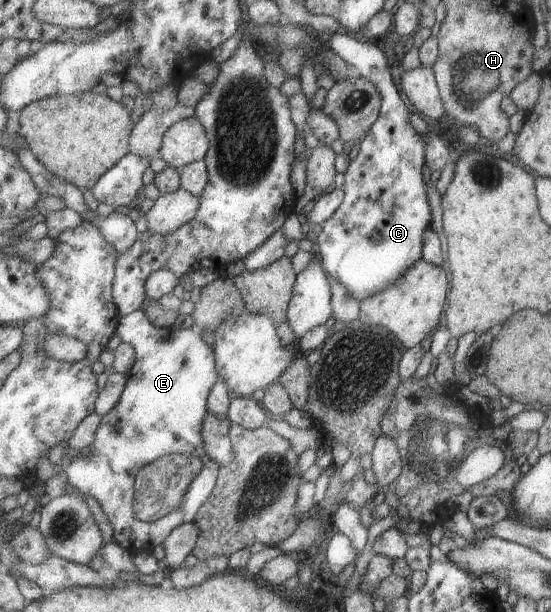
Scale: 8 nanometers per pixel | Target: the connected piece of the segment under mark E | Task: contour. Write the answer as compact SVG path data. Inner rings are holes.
M141 309L128 317L122 317L117 334L123 343L115 351L116 359L113 367L115 372L129 376L126 391L118 406L103 417L94 443L77 453L66 473L70 484L82 494L96 498L115 528L115 538L120 543L135 548L136 550L132 552L136 554L140 551L153 551L156 546L164 545L174 530L184 524L195 522L204 504L214 495L223 465L208 456L211 452L207 449L204 430L207 417L211 414L209 399L212 390L221 380L221 375L215 349L204 340L204 336L196 326L186 330L163 328L151 322L145 310ZM174 453L188 453L206 458L205 470L200 476L202 482L198 488L194 484L192 490L192 510L188 512L178 509L168 517L162 518L160 522L143 522L135 512L136 478L147 465Z

